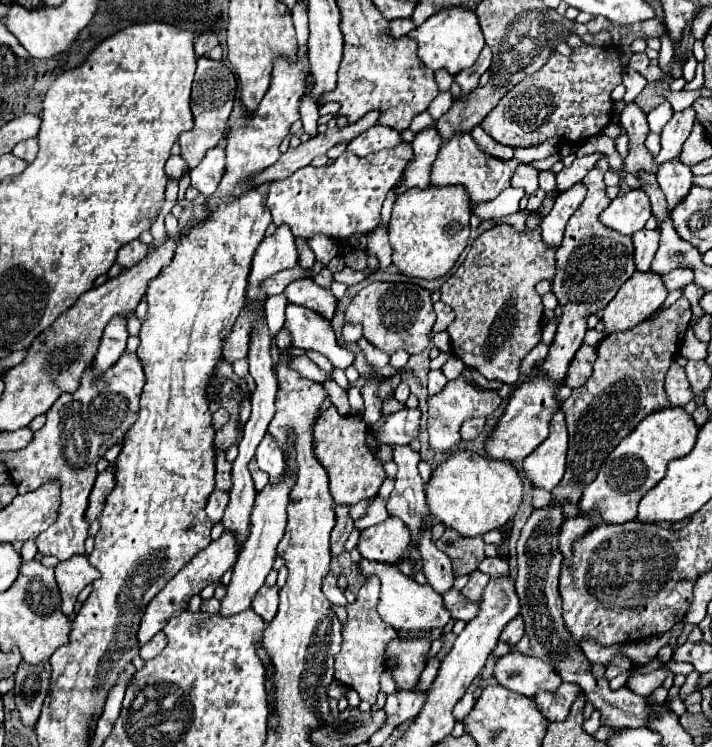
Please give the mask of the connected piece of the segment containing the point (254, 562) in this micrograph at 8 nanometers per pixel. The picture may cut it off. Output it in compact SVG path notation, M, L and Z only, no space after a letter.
M284 474L282 480L278 484L274 484L274 488L270 488L270 484L268 484L260 494L256 494L256 504L254 504L254 510L252 510L252 534L238 552L238 560L236 560L234 572L232 572L232 582L228 586L226 596L220 602L222 604L220 606L222 616L232 616L232 614L248 610L254 594L258 592L260 586L264 586L266 576L270 574L272 564L274 564L276 546L284 536L286 504L288 504L288 494L290 494L292 484L294 484L294 476Z

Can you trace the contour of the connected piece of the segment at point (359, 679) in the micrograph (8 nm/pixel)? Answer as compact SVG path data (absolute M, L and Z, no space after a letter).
M370 576L360 588L356 600L352 604L346 604L348 618L342 626L342 648L334 656L334 680L356 690L360 694L360 700L366 700L368 704L376 704L376 694L380 692L380 674L386 670L386 646L390 644L390 638L398 638L398 632L378 616L378 598L380 580L378 576Z

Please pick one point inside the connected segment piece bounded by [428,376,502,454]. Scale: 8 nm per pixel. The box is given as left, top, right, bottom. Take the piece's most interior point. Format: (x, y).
(459, 401)

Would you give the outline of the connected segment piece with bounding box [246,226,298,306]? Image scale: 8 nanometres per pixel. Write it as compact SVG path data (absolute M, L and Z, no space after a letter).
M280 226L274 234L266 236L252 260L252 272L248 276L248 292L246 300L254 306L266 304L266 292L262 292L262 282L272 274L294 268L298 264L298 250L294 244L294 236L290 228Z

